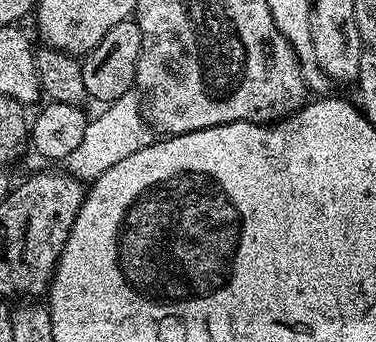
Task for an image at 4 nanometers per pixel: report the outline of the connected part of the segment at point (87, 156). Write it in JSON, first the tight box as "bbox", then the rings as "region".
{"bbox":[63,91,155,181],"region":[[[133,91],[123,93],[119,101],[108,104],[96,116],[90,118],[87,130],[83,133],[83,141],[63,161],[63,167],[68,174],[74,175],[82,181],[92,181],[107,173],[111,165],[119,165],[119,161],[131,157],[131,153],[139,153],[147,145],[155,141],[155,132],[147,125],[147,121],[141,112],[141,100]]]}

